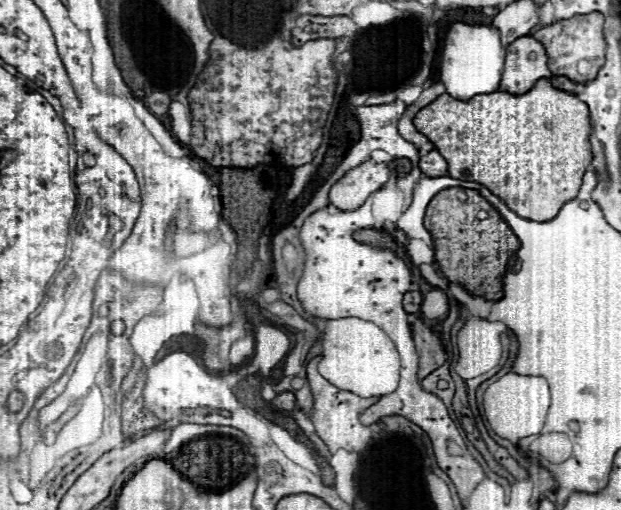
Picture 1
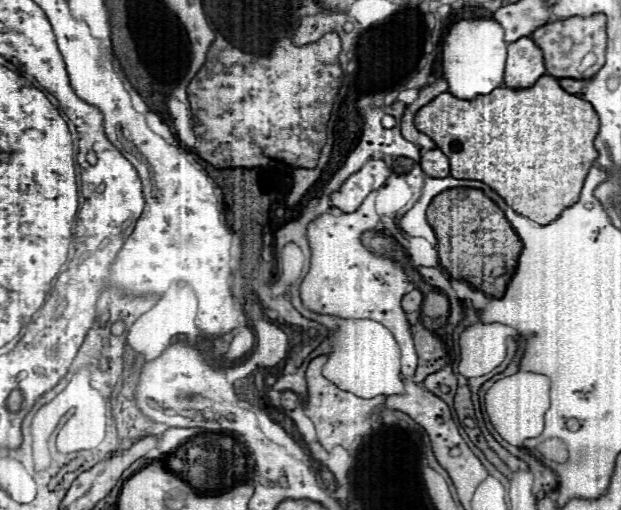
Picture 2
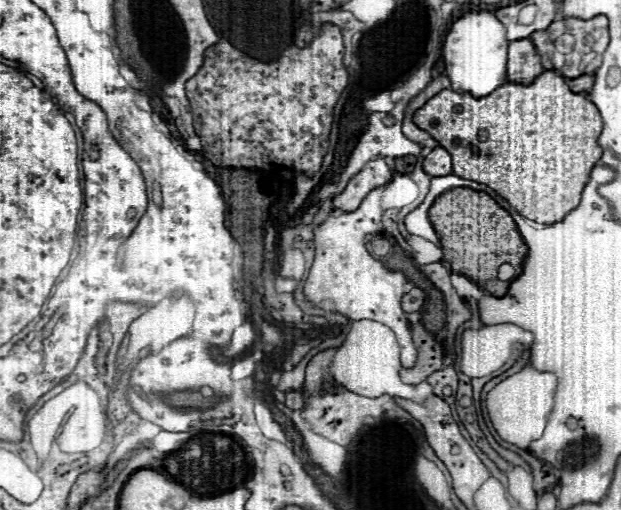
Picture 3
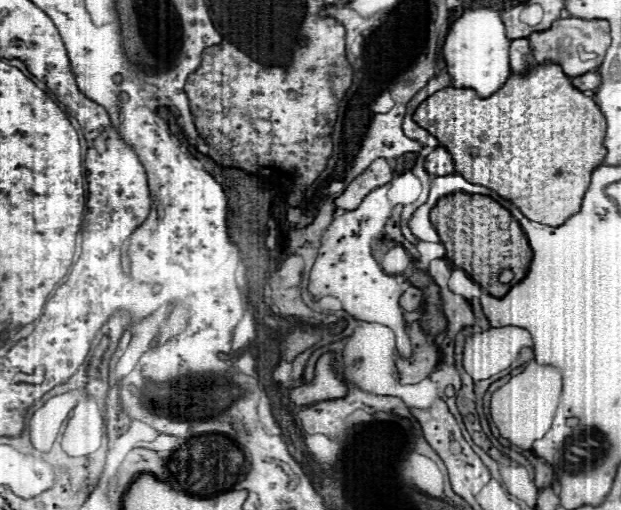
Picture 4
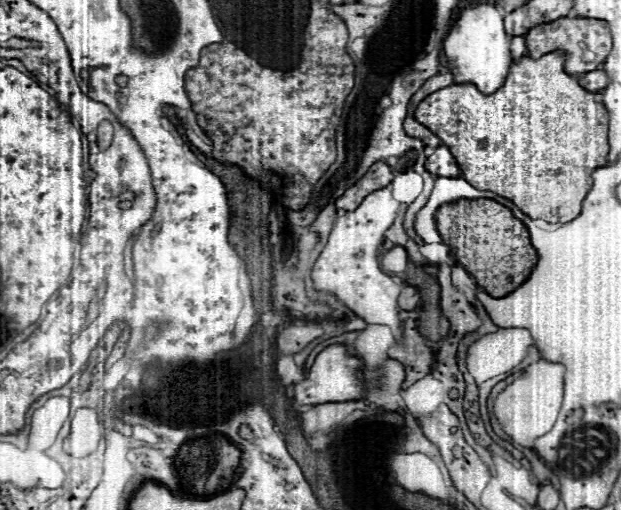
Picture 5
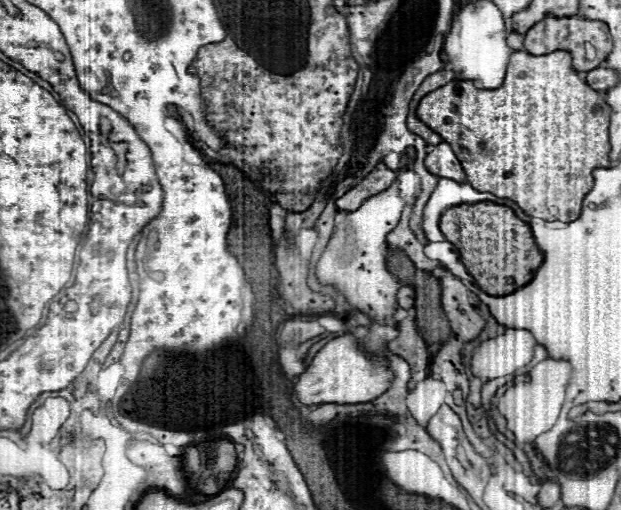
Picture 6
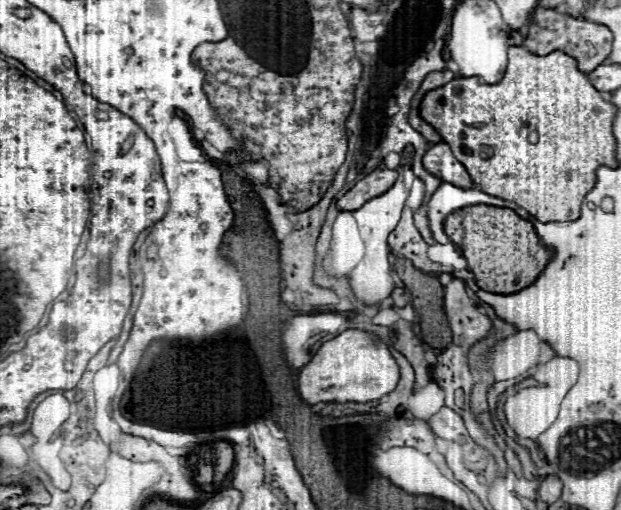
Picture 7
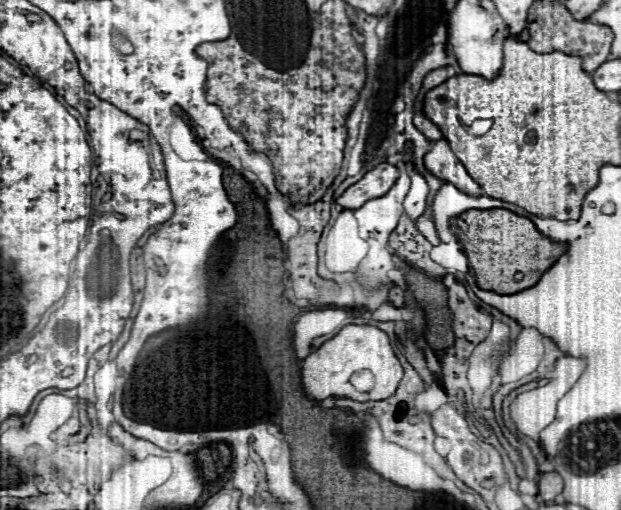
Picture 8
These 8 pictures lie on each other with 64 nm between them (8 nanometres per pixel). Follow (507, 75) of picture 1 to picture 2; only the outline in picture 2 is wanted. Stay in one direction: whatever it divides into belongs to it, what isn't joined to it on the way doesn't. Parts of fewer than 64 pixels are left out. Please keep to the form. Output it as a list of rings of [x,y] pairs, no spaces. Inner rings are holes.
[[[522,38],[516,40],[514,44],[508,44],[504,86],[530,88],[544,74],[546,68],[544,68],[542,52],[530,38]]]

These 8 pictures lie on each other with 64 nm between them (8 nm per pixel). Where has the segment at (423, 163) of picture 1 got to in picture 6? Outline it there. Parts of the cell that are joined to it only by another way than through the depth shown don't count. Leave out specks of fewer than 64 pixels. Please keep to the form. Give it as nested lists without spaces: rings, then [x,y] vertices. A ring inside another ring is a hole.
[[[440,142],[438,146],[434,146],[432,152],[428,152],[424,164],[426,164],[426,168],[434,176],[440,176],[440,178],[446,176],[448,180],[462,180],[462,182],[466,182],[466,174],[462,170],[458,158],[450,150],[450,146],[444,144],[444,142]]]

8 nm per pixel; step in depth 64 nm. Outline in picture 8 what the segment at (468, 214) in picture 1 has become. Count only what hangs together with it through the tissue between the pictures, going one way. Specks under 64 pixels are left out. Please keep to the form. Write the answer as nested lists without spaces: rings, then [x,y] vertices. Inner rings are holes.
[[[504,208],[462,212],[452,220],[450,228],[460,244],[464,244],[476,284],[498,294],[516,294],[532,288],[566,250],[566,244],[546,238],[528,218],[516,216]]]

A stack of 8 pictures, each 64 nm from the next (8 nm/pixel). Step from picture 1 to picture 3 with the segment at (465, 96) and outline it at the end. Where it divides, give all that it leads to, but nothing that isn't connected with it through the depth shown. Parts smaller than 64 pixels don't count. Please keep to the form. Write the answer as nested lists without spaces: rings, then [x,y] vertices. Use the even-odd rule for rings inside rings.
[[[468,12],[460,20],[456,20],[446,34],[442,48],[446,74],[452,82],[452,90],[470,92],[474,98],[482,98],[506,84],[508,44],[510,42],[506,40],[506,28],[502,28],[502,22],[494,16],[494,12]]]

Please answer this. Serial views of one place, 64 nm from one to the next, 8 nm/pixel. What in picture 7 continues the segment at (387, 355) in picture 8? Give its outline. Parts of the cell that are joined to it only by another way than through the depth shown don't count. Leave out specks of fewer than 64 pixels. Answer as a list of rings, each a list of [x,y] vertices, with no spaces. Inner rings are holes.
[[[348,328],[322,344],[298,374],[298,390],[308,404],[318,402],[370,402],[390,394],[400,380],[400,370],[386,342],[372,332]]]

